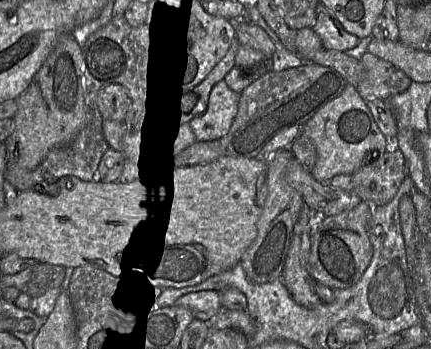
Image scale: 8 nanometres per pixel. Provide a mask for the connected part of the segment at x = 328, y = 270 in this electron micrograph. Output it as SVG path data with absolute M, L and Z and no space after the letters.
M361 201L337 215L324 218L311 228L307 271L314 281L335 290L350 288L360 280L373 255L368 237L372 208L371 204Z

